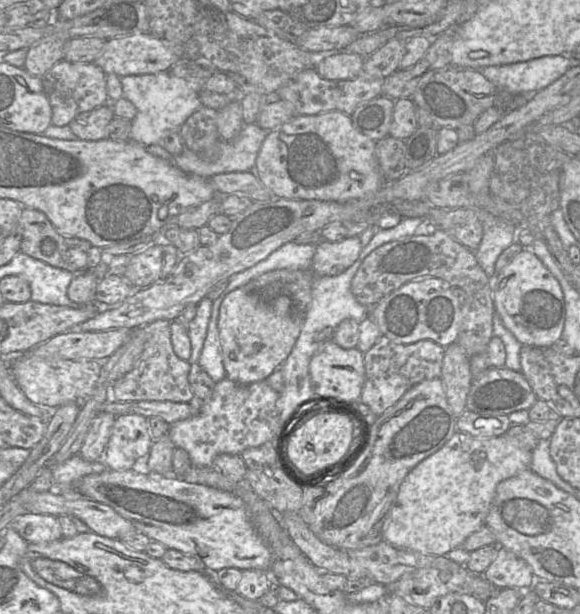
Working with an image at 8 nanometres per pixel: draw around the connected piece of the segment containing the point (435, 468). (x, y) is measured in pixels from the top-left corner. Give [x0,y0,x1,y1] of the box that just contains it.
[383,431,531,556]

